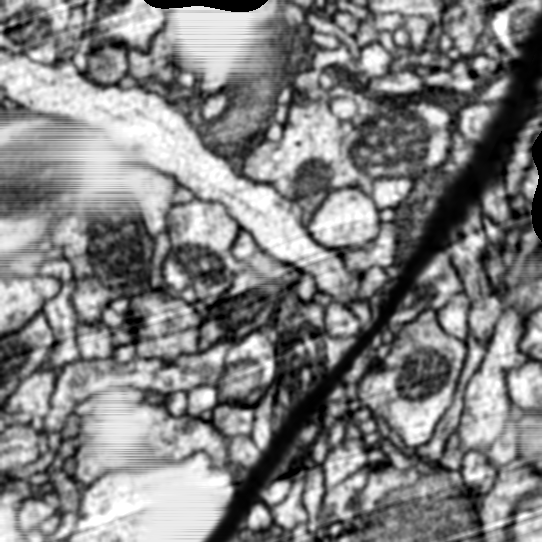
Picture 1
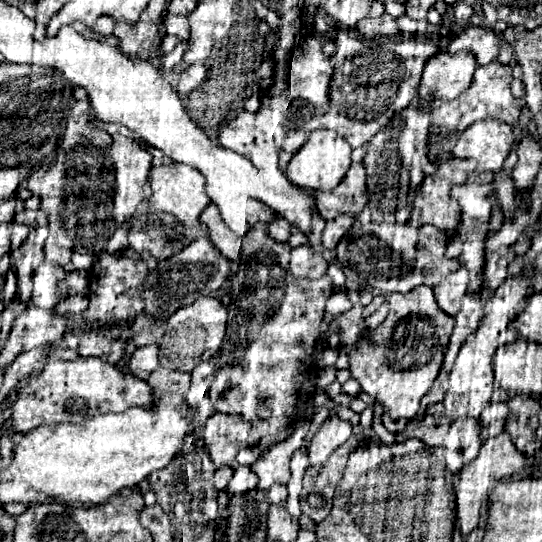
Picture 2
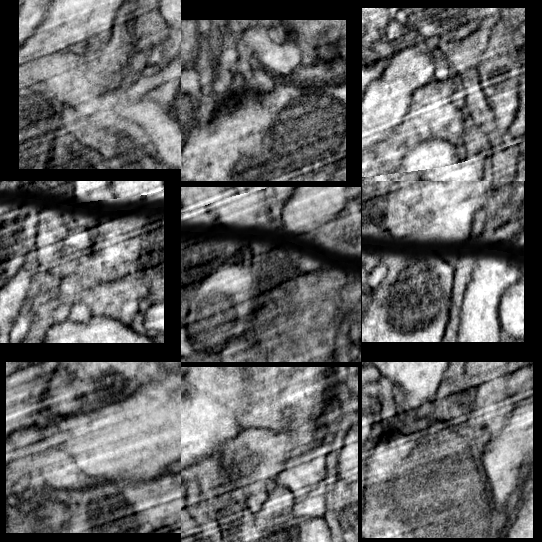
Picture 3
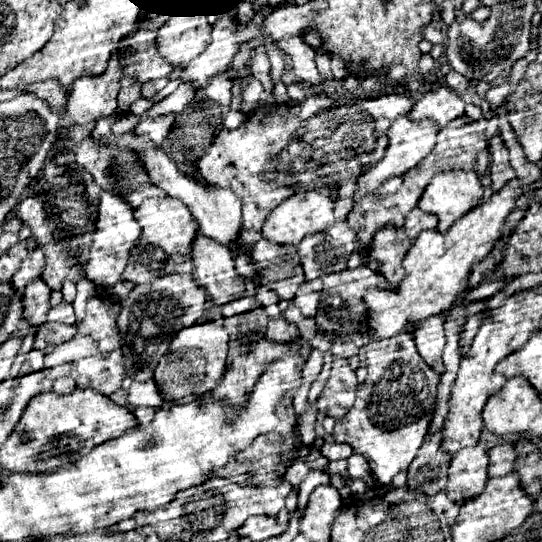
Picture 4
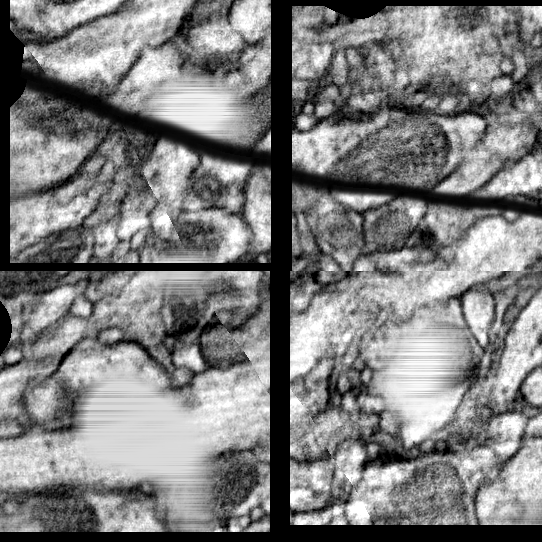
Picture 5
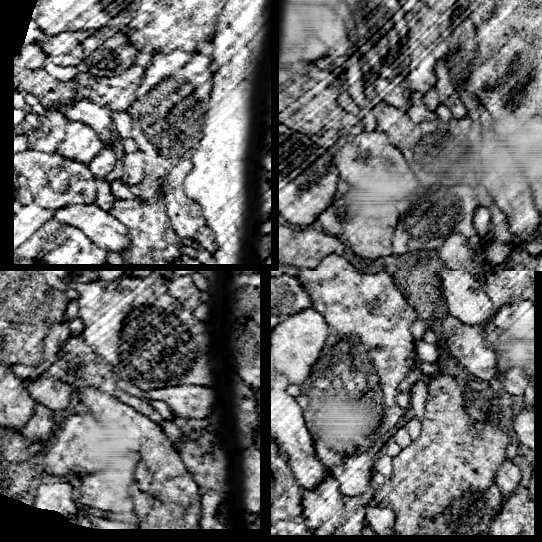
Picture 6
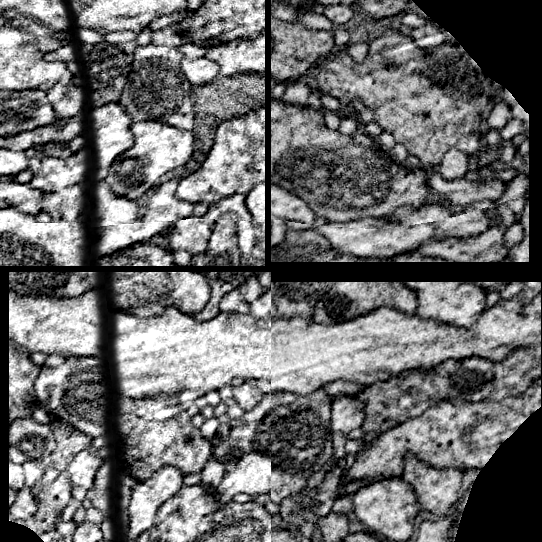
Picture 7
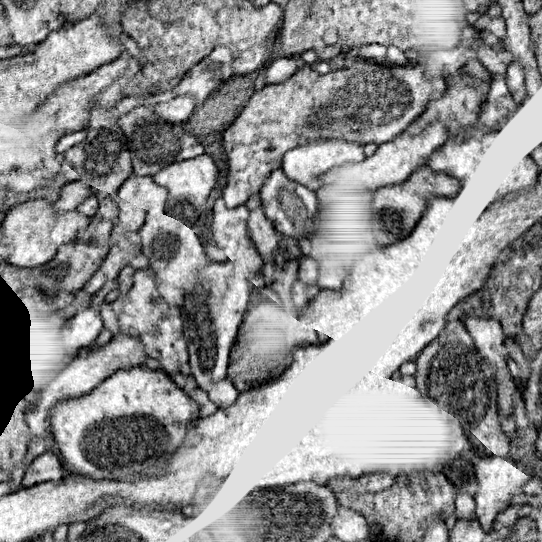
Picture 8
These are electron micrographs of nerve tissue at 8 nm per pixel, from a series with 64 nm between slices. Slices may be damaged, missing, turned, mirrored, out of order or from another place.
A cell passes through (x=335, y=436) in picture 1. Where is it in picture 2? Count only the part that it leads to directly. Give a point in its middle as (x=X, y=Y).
(x=323, y=413)

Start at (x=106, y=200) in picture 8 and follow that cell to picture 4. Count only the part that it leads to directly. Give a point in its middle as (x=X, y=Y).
(x=31, y=269)

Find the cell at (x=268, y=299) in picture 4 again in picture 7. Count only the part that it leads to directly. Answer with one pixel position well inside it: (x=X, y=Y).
(x=250, y=291)

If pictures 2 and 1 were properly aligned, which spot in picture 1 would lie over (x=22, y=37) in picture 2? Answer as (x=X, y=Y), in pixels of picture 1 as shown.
(x=27, y=84)

